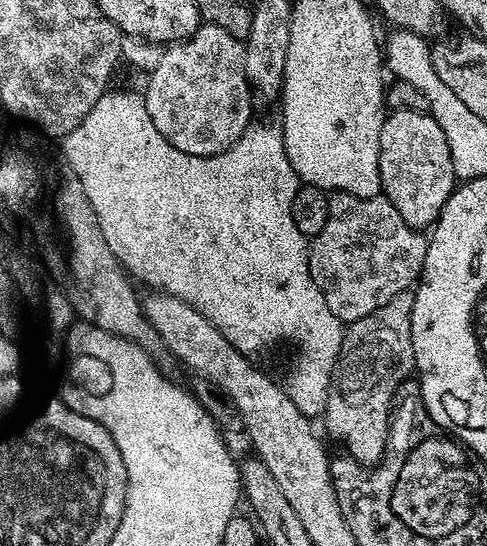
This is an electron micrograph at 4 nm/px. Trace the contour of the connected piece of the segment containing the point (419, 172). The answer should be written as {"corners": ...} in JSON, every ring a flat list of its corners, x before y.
{"corners":[[414,110,389,111,384,117,382,138,378,142,380,191,406,218,411,228,428,230,435,225,450,194,458,187,454,162,450,158,450,142,442,134,442,126,428,112]]}

